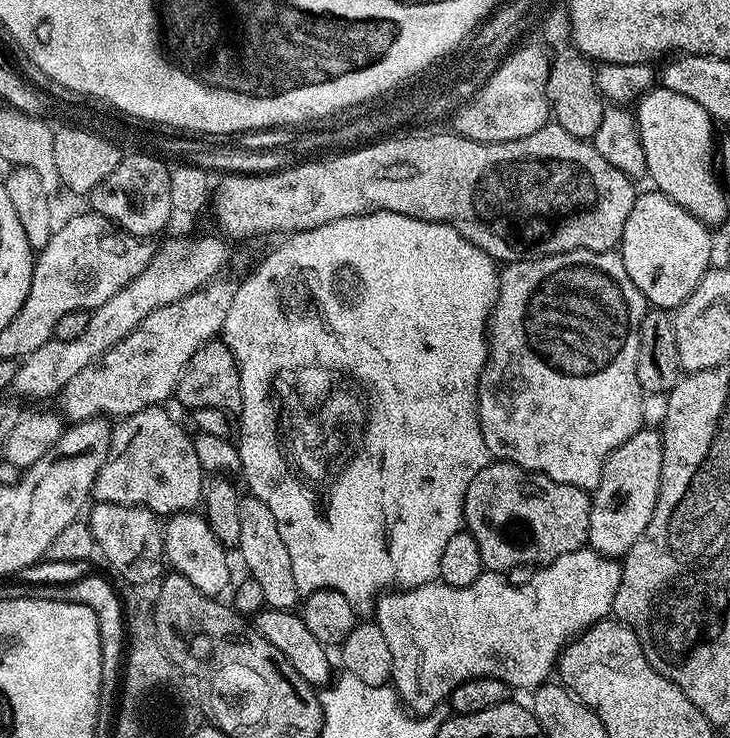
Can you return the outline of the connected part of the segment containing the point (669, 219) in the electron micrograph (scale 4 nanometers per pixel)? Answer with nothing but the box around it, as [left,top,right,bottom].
[618,190,713,310]

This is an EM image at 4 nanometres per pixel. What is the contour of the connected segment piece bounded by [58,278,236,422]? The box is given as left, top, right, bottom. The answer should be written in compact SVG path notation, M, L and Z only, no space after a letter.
M217 278L197 292L191 292L186 298L182 298L178 302L163 304L161 308L150 313L129 336L122 338L114 347L102 353L95 364L86 366L86 370L74 374L74 378L70 378L70 382L66 382L66 386L58 397L61 408L59 411L69 421L79 422L100 417L123 418L143 408L163 405L164 399L167 396L169 399L175 393L176 383L184 375L184 369L188 367L197 350L209 340L221 335L226 322L226 314L230 310L230 302L236 293L236 284L224 279Z

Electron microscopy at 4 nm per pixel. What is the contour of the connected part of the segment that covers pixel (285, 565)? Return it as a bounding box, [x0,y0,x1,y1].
[235,494,302,609]

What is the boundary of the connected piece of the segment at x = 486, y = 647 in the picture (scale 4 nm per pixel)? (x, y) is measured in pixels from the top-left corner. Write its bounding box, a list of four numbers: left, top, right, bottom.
[374,547,621,714]

